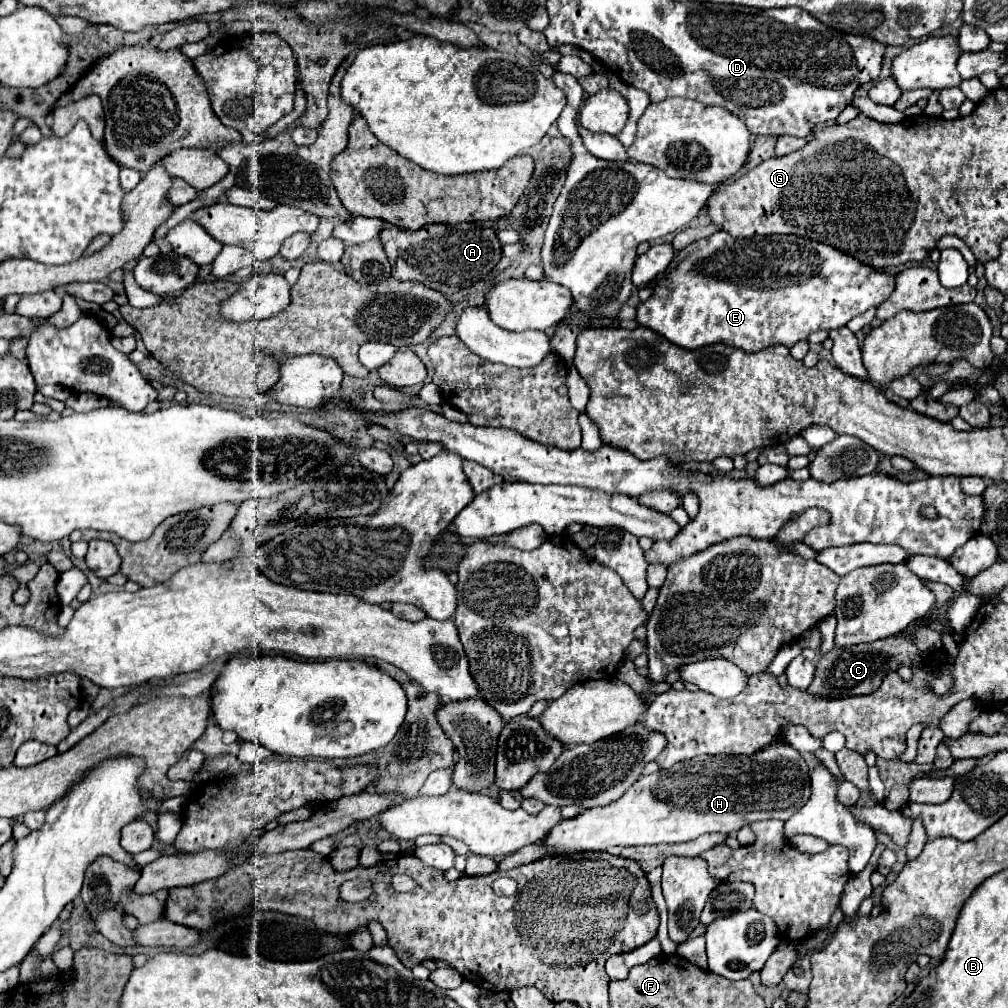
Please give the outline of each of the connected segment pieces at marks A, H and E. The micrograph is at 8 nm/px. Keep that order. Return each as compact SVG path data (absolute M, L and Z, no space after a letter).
M472 222L458 226L428 224L416 232L386 226L380 232L380 242L384 244L386 256L392 264L392 276L396 280L420 282L432 290L444 292L446 296L452 296L454 292L482 280L502 256L502 246L496 232Z
M778 740L754 752L752 756L698 756L686 762L672 766L670 770L658 770L648 776L640 776L638 782L618 800L608 806L590 808L570 820L562 820L548 832L540 842L546 852L572 854L572 852L590 852L590 850L608 850L610 846L640 846L640 844L676 844L698 838L706 832L732 834L742 826L748 826L756 820L768 818L790 818L810 796L810 786L802 776L802 756L790 744Z
M716 232L708 238L690 242L676 254L670 268L672 274L666 282L658 284L646 302L638 304L636 322L656 330L666 340L686 350L716 342L746 352L758 352L776 344L792 348L796 342L806 342L810 332L842 328L848 320L878 306L894 292L894 276L858 264L858 260L832 246L800 236L732 238L728 232Z

